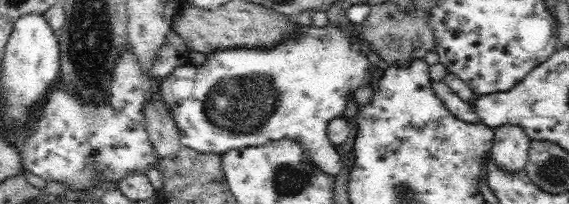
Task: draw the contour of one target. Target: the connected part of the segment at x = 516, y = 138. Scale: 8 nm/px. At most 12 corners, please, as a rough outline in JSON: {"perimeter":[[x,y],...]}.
{"perimeter":[[519,125],[494,128],[491,156],[525,171],[531,139]]}

